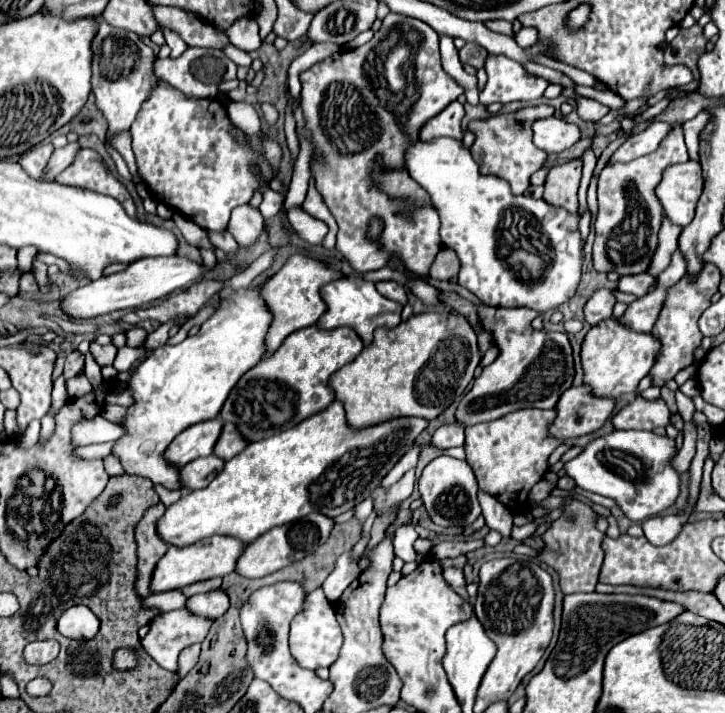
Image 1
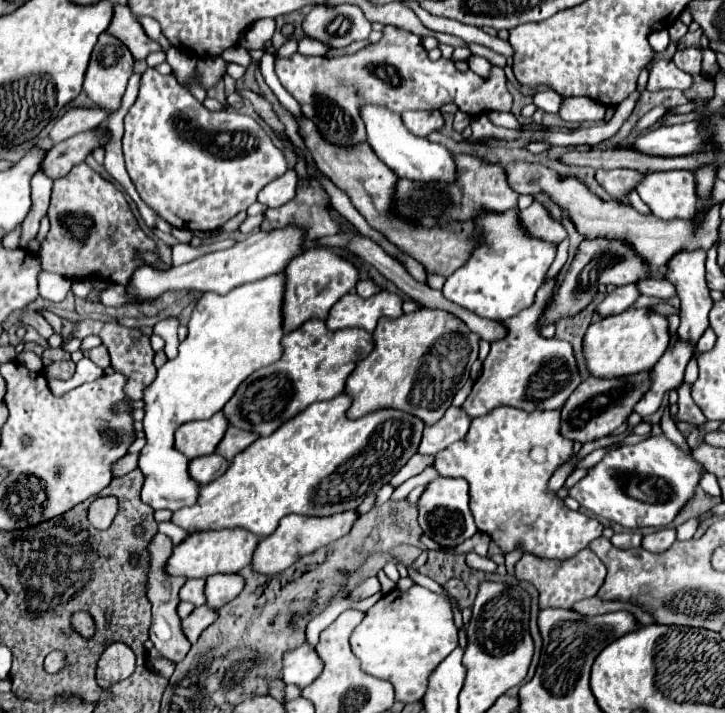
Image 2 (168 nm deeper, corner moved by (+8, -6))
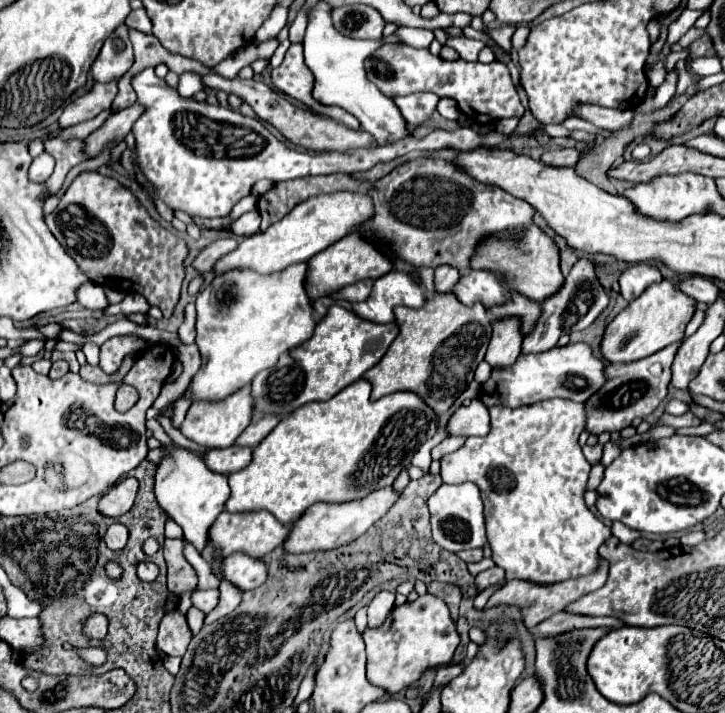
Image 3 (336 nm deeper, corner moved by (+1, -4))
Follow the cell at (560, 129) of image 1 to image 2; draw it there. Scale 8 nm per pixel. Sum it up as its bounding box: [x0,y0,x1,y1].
[488,112,523,129]

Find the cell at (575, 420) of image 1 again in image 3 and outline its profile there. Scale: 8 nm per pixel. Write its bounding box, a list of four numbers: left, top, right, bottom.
[586,341,682,435]

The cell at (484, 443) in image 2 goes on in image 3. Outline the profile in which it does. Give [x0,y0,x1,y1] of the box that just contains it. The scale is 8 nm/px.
[440,399,612,585]

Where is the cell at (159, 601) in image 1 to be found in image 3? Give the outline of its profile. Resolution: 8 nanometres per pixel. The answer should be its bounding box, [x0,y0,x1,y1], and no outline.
[186,607,204,635]

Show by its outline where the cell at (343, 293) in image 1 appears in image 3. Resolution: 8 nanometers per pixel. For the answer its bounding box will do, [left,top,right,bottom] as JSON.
[354,271,426,323]

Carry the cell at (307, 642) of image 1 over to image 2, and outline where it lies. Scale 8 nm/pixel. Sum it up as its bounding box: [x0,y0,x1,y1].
[283,641,321,687]

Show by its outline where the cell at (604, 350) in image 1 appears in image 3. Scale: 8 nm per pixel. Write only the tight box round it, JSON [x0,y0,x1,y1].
[602,281,696,363]

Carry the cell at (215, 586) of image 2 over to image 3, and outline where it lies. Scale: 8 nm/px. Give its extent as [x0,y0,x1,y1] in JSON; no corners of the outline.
[222,553,268,591]

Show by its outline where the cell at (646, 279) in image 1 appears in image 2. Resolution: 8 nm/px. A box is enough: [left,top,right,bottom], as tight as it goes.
[637,279,675,299]

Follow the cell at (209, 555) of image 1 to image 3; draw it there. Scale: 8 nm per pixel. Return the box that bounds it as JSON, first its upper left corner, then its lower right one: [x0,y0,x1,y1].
[204,511,290,559]

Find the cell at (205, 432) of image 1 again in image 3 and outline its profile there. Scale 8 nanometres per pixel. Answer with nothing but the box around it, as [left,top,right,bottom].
[182,385,252,449]

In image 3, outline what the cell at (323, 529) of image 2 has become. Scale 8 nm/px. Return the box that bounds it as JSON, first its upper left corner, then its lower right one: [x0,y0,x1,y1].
[284,487,400,553]

